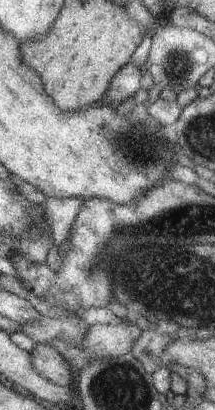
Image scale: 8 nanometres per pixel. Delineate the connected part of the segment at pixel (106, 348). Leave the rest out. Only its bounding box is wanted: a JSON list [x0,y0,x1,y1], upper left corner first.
[48,324,142,373]

